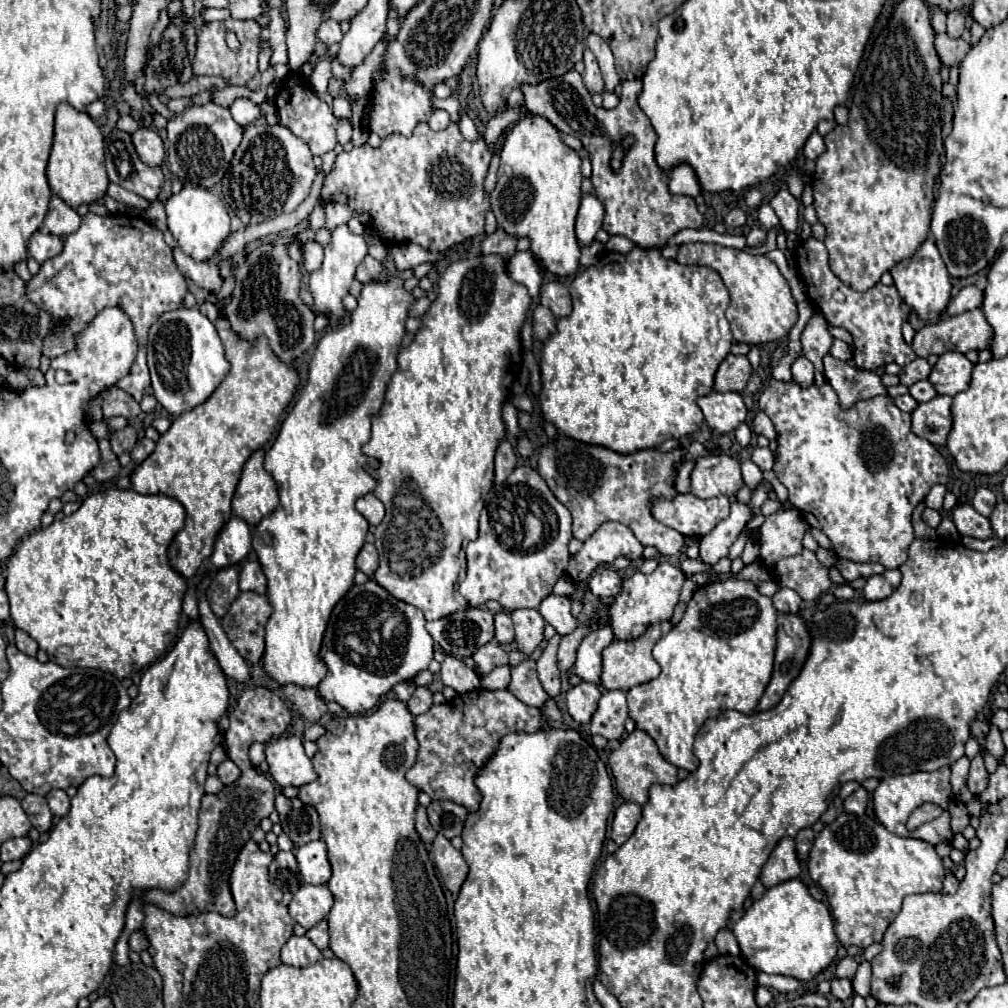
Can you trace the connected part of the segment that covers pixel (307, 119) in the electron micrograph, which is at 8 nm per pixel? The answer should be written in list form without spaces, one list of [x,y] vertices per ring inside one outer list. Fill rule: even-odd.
[[[291,72],[291,76],[287,78],[287,82],[283,84],[281,92],[275,98],[275,106],[281,118],[281,124],[287,126],[293,134],[297,134],[301,140],[305,140],[309,144],[311,152],[314,156],[321,156],[329,150],[335,148],[337,138],[335,138],[335,128],[337,128],[337,118],[333,116],[331,108],[327,106],[325,100],[321,100],[303,80],[301,74]]]

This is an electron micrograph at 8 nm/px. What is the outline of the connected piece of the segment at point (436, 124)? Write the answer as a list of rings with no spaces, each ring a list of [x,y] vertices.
[[[435,110],[427,124],[431,130],[445,130],[451,124],[451,120],[449,120],[449,114],[445,110]]]

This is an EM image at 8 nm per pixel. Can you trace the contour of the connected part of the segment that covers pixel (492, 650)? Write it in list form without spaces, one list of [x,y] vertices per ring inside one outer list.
[[[489,642],[473,654],[473,660],[475,660],[475,666],[477,666],[477,674],[483,678],[493,668],[509,664],[509,654],[503,648],[499,648],[497,642]]]

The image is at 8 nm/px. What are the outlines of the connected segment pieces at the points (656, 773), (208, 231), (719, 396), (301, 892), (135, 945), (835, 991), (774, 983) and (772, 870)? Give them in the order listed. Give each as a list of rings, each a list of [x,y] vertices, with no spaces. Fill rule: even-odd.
[[[633,730],[627,738],[621,740],[621,746],[609,756],[609,768],[615,778],[615,788],[619,796],[627,802],[637,802],[639,806],[643,806],[649,800],[649,788],[653,784],[667,784],[667,786],[677,784],[677,768],[667,760],[663,760],[651,736],[641,730]]]
[[[183,184],[181,192],[173,194],[167,204],[167,226],[173,234],[173,238],[179,242],[181,250],[189,254],[193,260],[207,260],[217,254],[217,248],[223,244],[223,240],[229,236],[229,212],[221,198],[201,186]]]
[[[711,392],[697,398],[697,406],[701,408],[707,424],[719,434],[733,432],[747,418],[745,402],[737,392]]]
[[[301,884],[299,890],[293,894],[293,900],[289,904],[289,914],[297,924],[309,930],[317,922],[327,918],[331,906],[333,906],[333,894],[329,892],[327,886]]]
[[[135,930],[135,932],[131,934],[131,938],[129,938],[129,948],[135,950],[135,952],[141,952],[141,950],[145,950],[147,946],[149,946],[149,944],[147,944],[145,934],[143,934],[141,930]]]
[[[833,978],[831,980],[831,994],[839,1000],[847,1000],[853,996],[853,988],[851,988],[851,980],[849,978]]]
[[[757,972],[757,980],[761,986],[767,986],[767,988],[775,988],[779,992],[795,992],[801,988],[801,982],[797,978],[791,978],[791,976],[769,976],[769,974],[763,974],[763,972]]]
[[[785,836],[781,838],[781,842],[775,846],[773,854],[769,856],[763,874],[761,874],[761,882],[765,884],[765,888],[781,884],[785,880],[797,878],[801,872],[799,866],[799,858],[797,858],[797,850],[795,850],[795,840]]]

